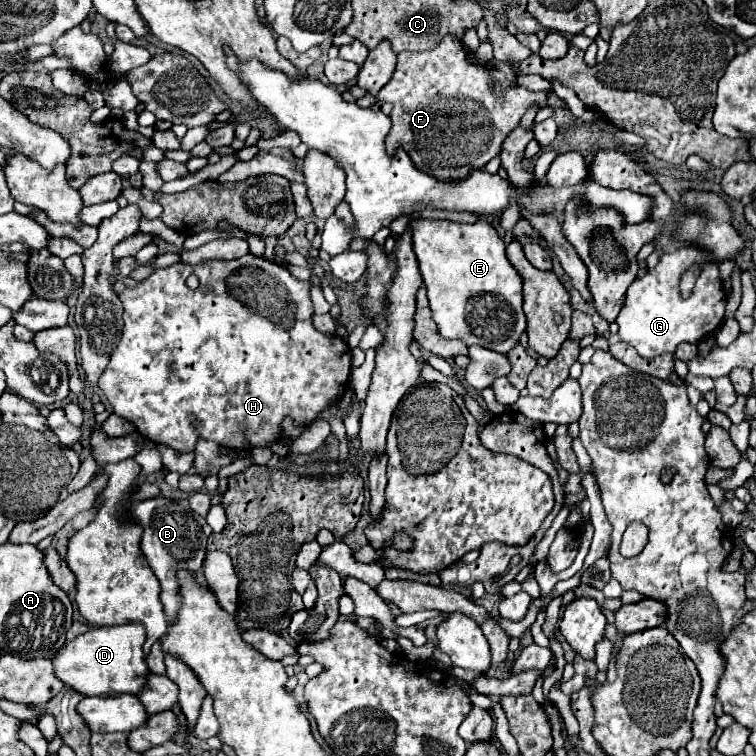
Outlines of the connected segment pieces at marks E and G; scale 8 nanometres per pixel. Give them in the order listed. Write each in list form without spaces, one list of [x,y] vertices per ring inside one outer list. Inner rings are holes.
[[[412,220],[408,224],[414,232],[414,252],[420,262],[420,272],[428,288],[428,300],[432,318],[438,324],[438,332],[452,340],[464,340],[468,346],[478,344],[482,348],[508,354],[520,344],[526,332],[526,316],[522,310],[522,278],[506,258],[506,244],[498,232],[484,220],[476,224],[460,224],[448,220]]]
[[[686,246],[672,254],[664,254],[656,268],[648,270],[646,276],[636,278],[630,284],[626,302],[616,318],[616,324],[620,326],[618,334],[644,358],[656,358],[664,352],[672,354],[682,342],[696,344],[700,342],[700,338],[714,334],[724,320],[724,306],[726,292],[722,288],[718,264],[710,258],[710,252],[696,246]],[[694,264],[700,266],[700,276],[692,294],[688,298],[682,298],[680,276]]]

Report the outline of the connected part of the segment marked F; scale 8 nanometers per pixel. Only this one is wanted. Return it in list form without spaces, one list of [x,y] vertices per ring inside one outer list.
[[[448,34],[446,38],[442,38],[442,42],[428,52],[420,52],[420,54],[400,52],[392,80],[376,94],[380,102],[394,104],[394,110],[390,114],[392,128],[386,136],[386,152],[394,154],[398,148],[406,150],[406,154],[412,158],[418,170],[442,182],[468,178],[470,170],[480,170],[494,156],[498,156],[498,150],[502,150],[502,142],[518,126],[520,118],[532,104],[546,108],[550,98],[550,94],[544,90],[532,92],[518,84],[502,90],[502,94],[494,94],[492,88],[494,88],[492,70],[486,64],[468,62],[468,50],[464,48],[462,40],[454,34]]]

